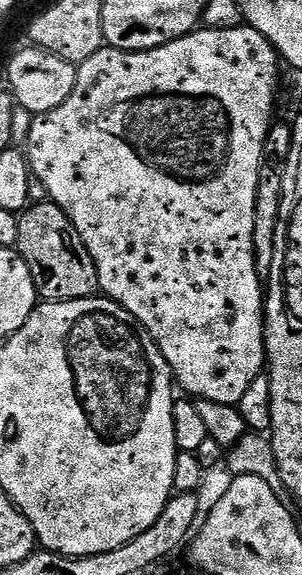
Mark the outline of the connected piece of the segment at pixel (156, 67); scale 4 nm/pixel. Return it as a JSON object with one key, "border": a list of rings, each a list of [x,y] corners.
{"border":[[[243,24],[239,28],[227,28],[226,30],[198,28],[192,34],[185,34],[182,38],[171,40],[154,50],[114,50],[112,48],[103,48],[99,52],[95,52],[95,56],[91,56],[77,66],[77,79],[75,80],[75,88],[71,92],[71,96],[67,96],[67,100],[63,104],[59,104],[59,108],[55,108],[51,113],[39,114],[34,117],[31,124],[31,132],[26,136],[23,143],[23,153],[29,163],[32,177],[43,184],[48,201],[53,202],[59,208],[63,208],[63,212],[71,220],[75,232],[79,232],[79,236],[83,240],[83,244],[87,248],[87,252],[97,269],[99,284],[101,285],[100,293],[104,297],[110,298],[112,302],[119,303],[127,312],[131,312],[134,320],[153,337],[153,342],[159,348],[162,356],[165,357],[165,363],[169,366],[169,372],[173,375],[176,385],[180,389],[182,386],[189,393],[186,395],[192,396],[197,400],[211,401],[219,405],[236,407],[238,404],[241,404],[241,401],[245,398],[245,393],[249,390],[249,385],[260,374],[262,377],[263,371],[267,366],[265,357],[265,296],[263,293],[263,280],[257,275],[253,237],[255,236],[255,192],[257,191],[257,185],[261,182],[261,163],[265,157],[265,137],[269,135],[269,127],[274,121],[273,100],[277,96],[277,62],[279,63],[279,55],[273,49],[272,44],[253,26],[248,24]]]}

